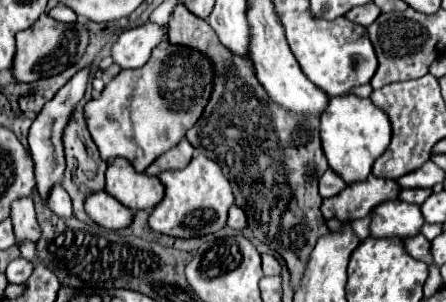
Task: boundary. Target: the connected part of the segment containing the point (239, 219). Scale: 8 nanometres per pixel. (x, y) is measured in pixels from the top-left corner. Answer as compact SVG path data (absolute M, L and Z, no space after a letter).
M232 205L232 207L230 207L230 215L228 215L228 223L226 223L226 225L232 227L232 229L244 229L244 227L246 227L246 215L244 215L244 211L242 211L240 207Z

